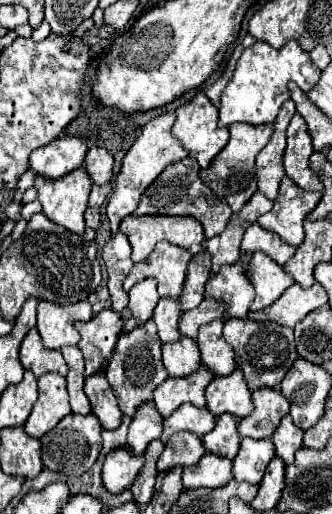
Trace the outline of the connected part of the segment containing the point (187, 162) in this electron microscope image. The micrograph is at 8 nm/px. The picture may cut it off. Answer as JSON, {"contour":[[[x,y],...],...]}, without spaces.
{"contour":[[[185,157],[177,163],[171,163],[149,187],[147,191],[141,195],[139,207],[131,213],[133,217],[141,217],[141,215],[189,215],[195,217],[197,221],[203,223],[205,229],[205,237],[215,237],[219,235],[229,217],[231,217],[231,207],[227,205],[227,201],[215,197],[215,193],[211,193],[211,189],[199,179],[199,163],[191,157]]]}

